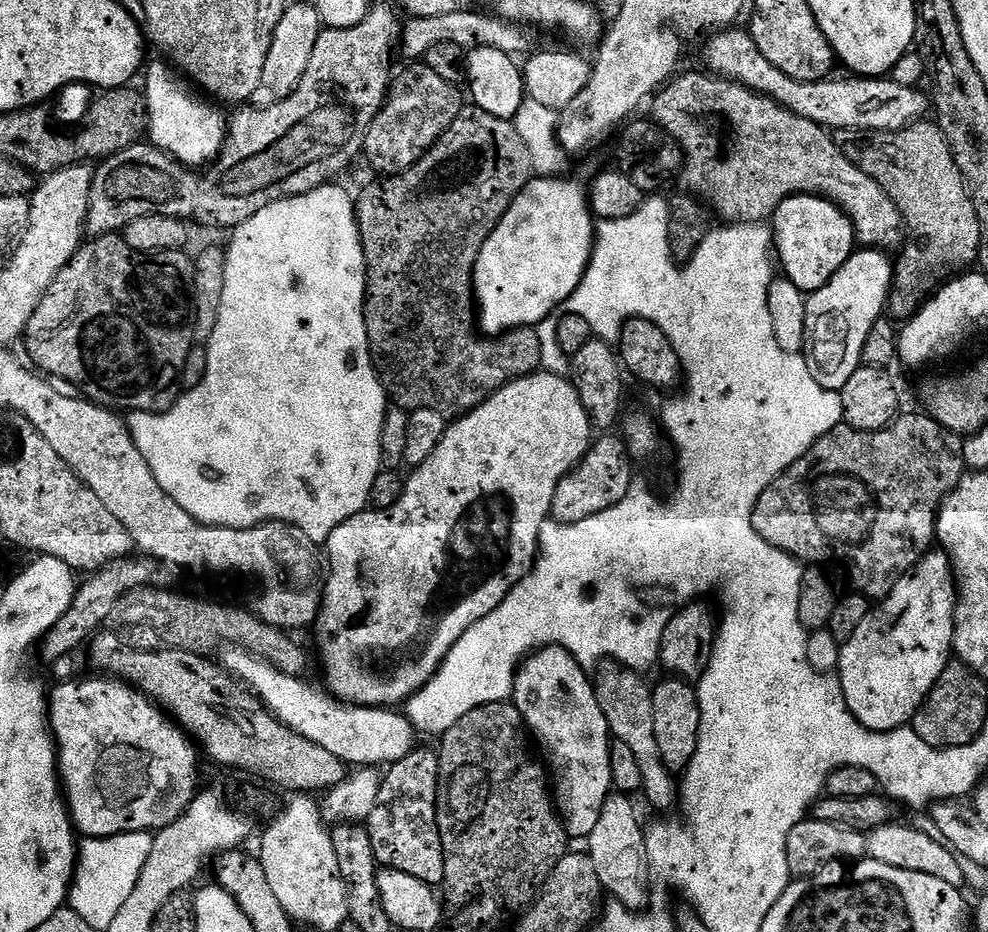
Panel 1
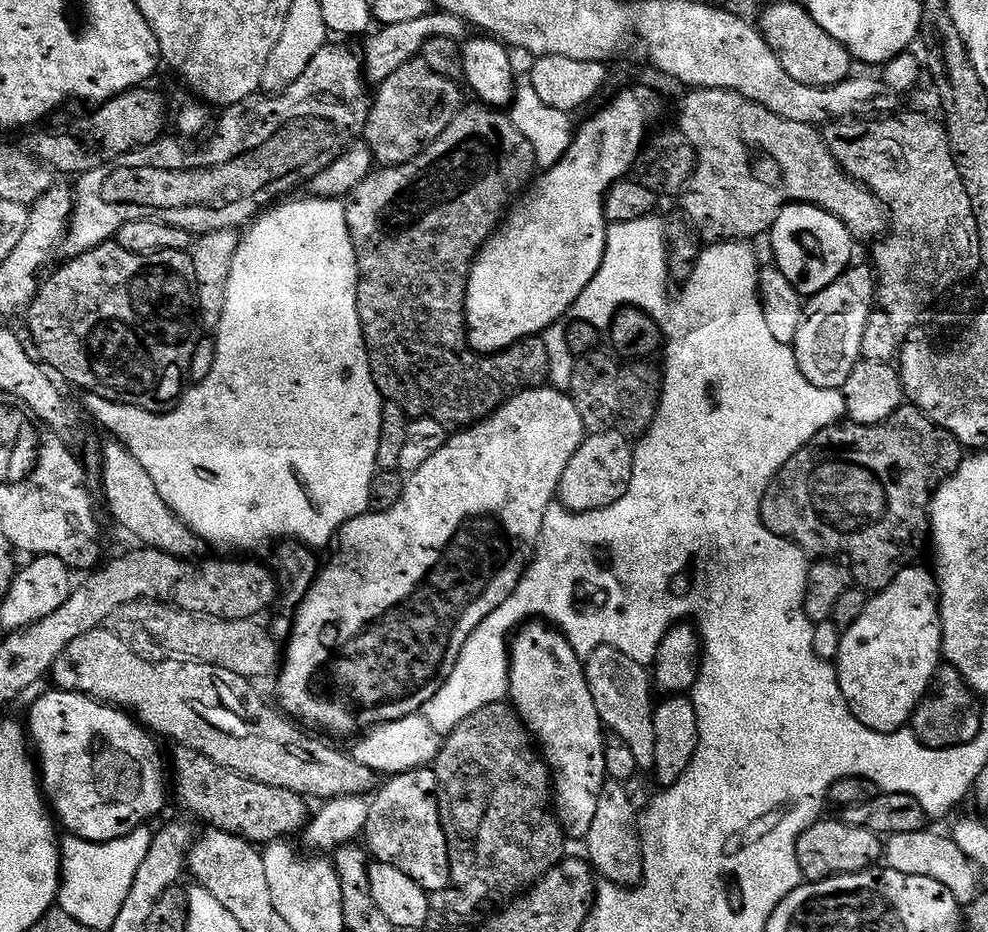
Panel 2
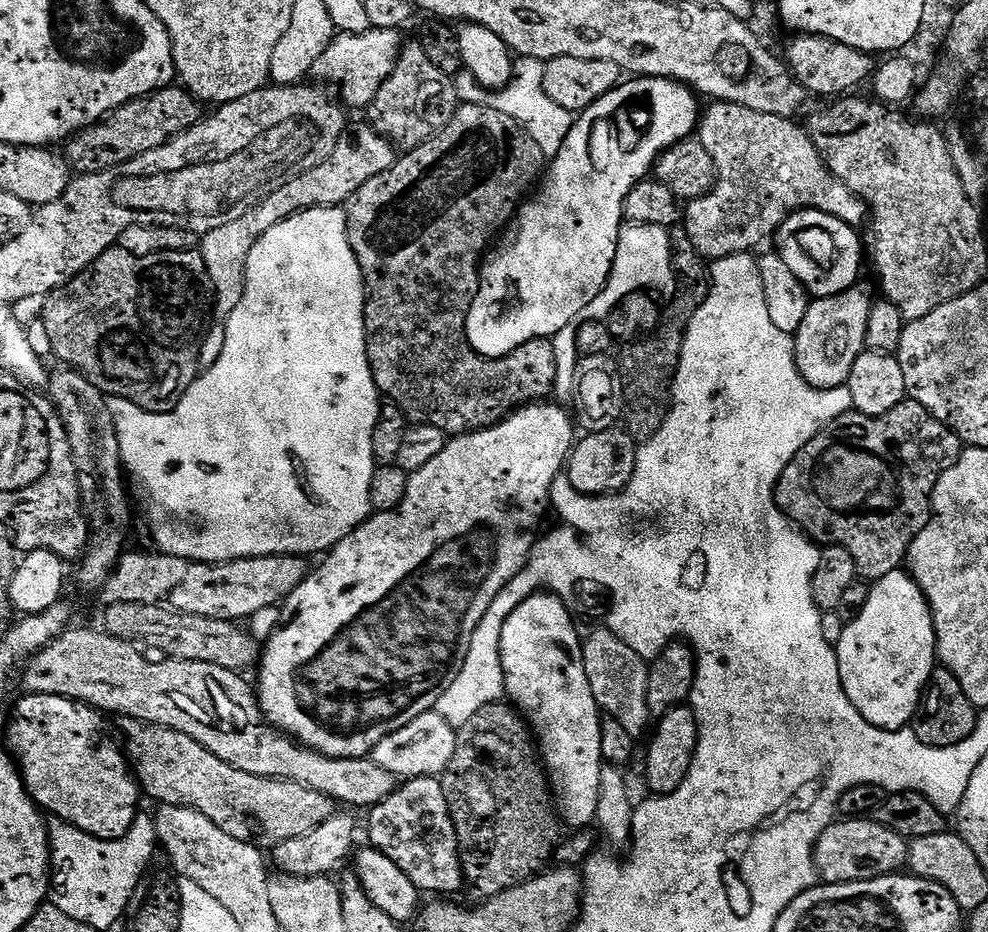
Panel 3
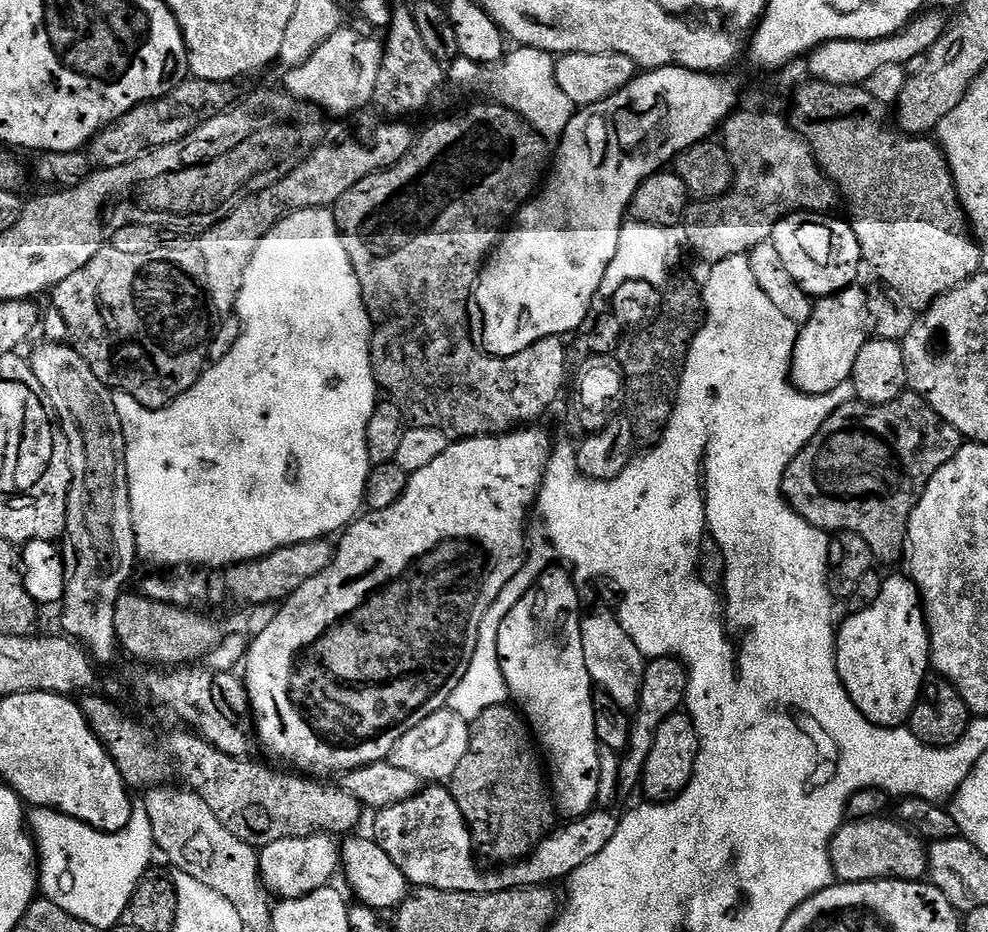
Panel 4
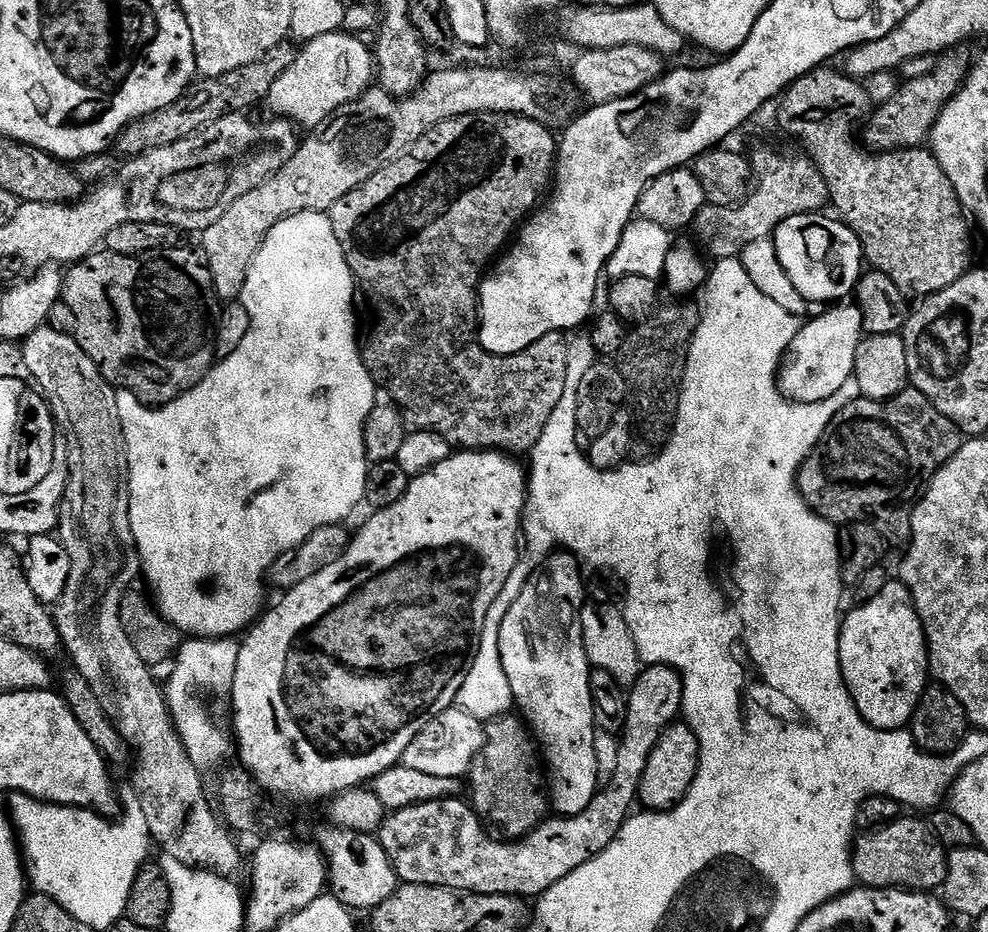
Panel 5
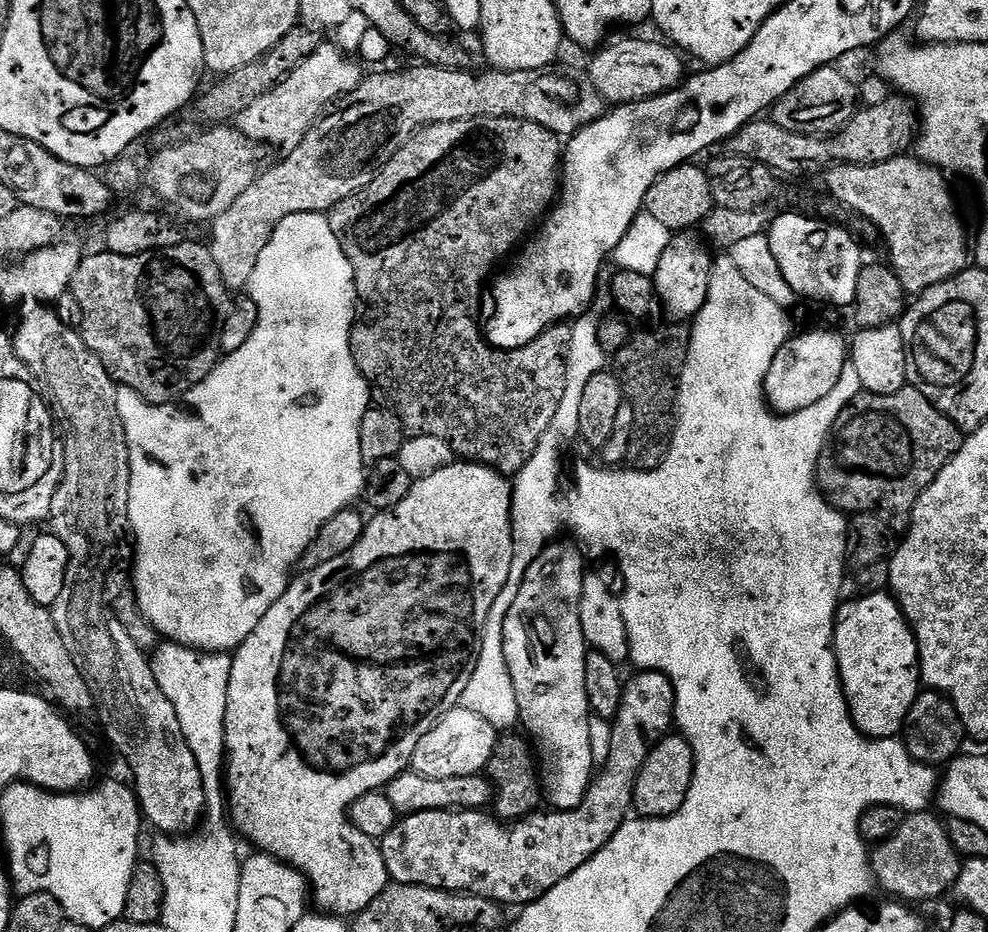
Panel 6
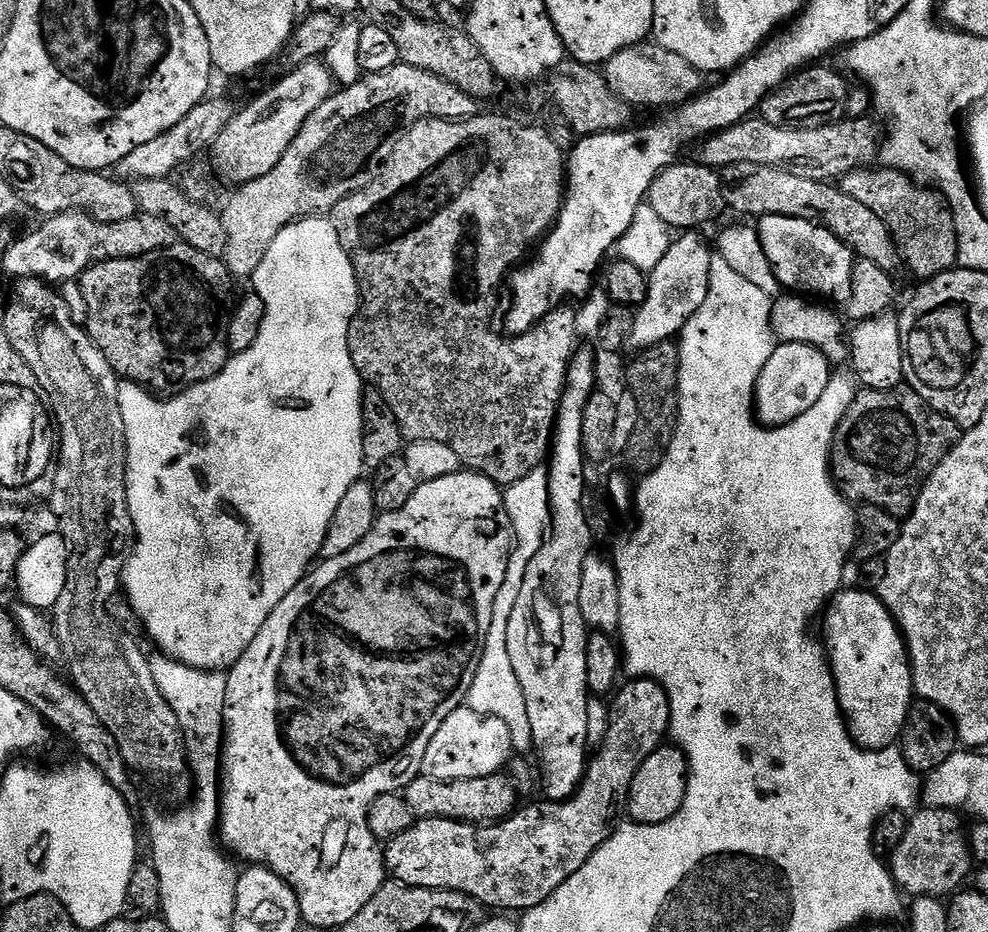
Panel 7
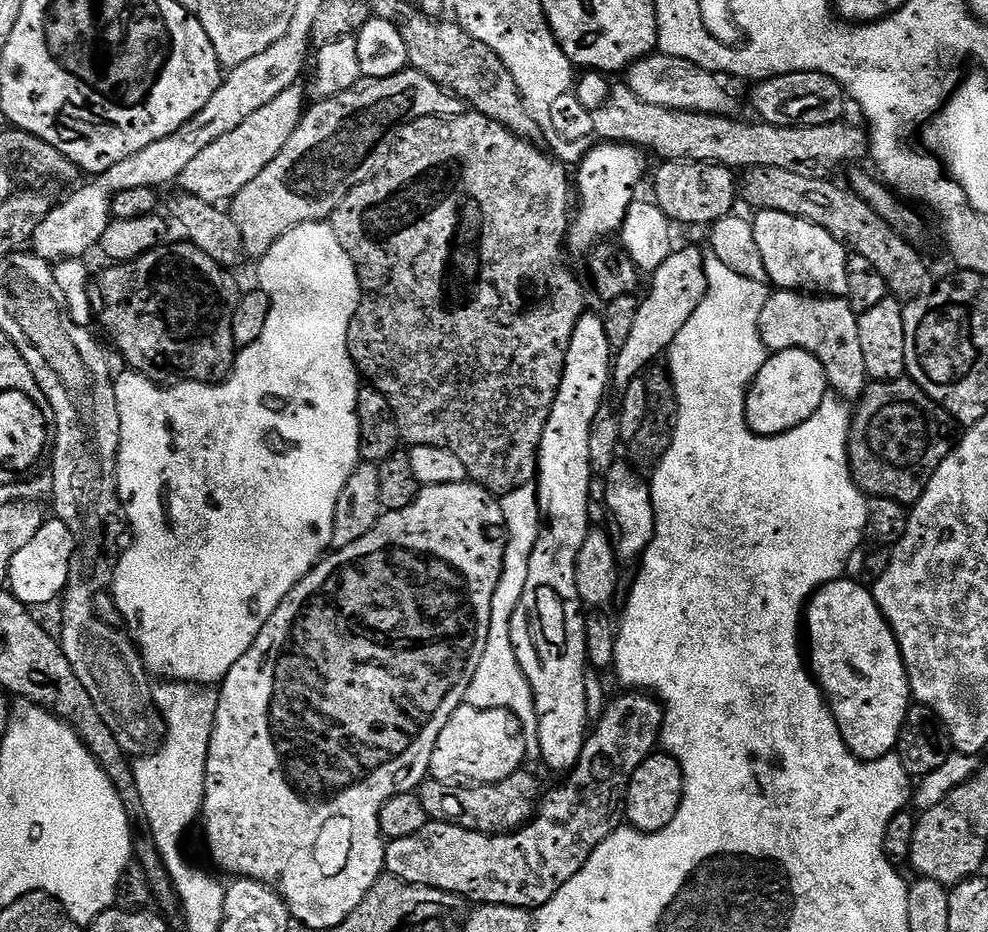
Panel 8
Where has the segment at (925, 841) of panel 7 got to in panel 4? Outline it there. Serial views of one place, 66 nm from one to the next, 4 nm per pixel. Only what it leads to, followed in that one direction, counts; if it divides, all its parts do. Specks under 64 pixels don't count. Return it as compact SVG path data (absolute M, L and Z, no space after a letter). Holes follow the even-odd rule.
M892 818L846 822L834 834L828 853L835 879L845 884L862 880L923 881L928 876L928 848L925 841L913 836Z

